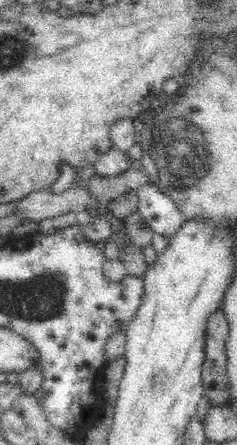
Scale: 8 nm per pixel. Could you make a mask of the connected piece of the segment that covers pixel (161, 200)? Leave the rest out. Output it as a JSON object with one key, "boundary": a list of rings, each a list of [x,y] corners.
{"boundary":[[[151,182],[139,186],[136,190],[136,195],[138,196],[136,211],[137,214],[141,215],[141,222],[152,230],[153,233],[161,234],[161,236],[169,240],[173,239],[173,236],[180,232],[185,220],[181,211],[175,206],[173,199],[161,192],[161,189]]]}

